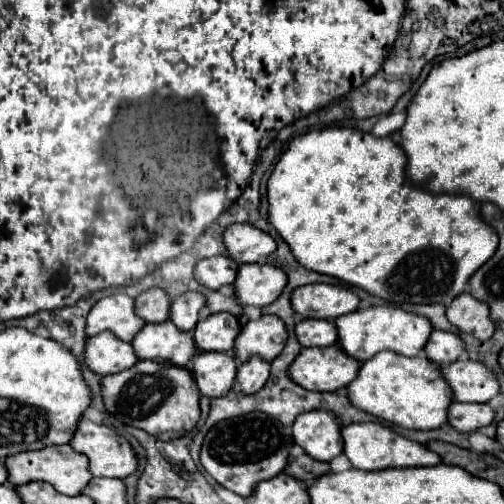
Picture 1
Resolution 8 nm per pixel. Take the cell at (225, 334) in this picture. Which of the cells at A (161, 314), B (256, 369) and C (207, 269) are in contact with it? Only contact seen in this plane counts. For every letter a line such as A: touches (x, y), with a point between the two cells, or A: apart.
A: apart
B: apart
C: apart

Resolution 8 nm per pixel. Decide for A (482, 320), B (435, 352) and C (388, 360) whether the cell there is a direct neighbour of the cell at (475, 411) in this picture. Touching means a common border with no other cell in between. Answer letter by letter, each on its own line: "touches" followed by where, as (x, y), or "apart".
A: apart
B: apart
C: touches (446, 412)

